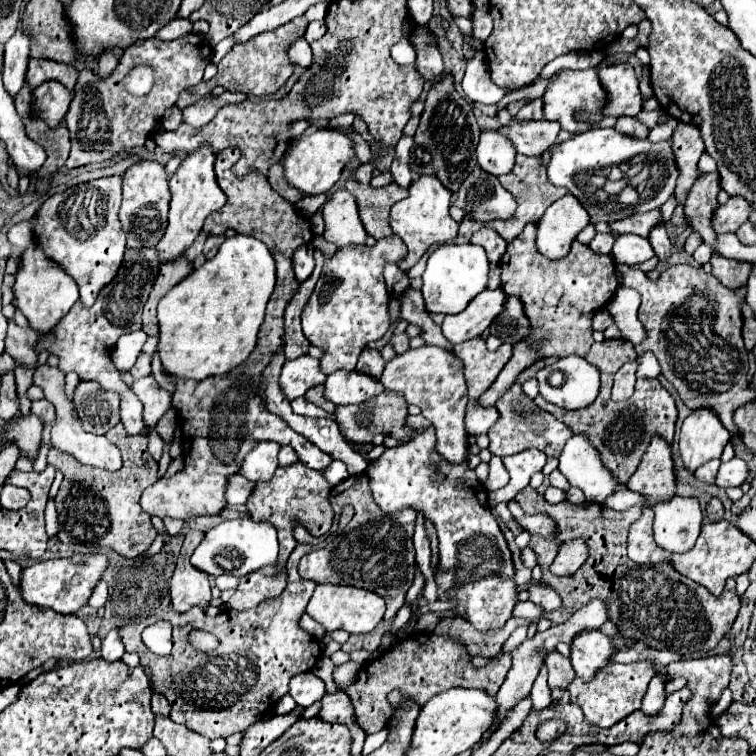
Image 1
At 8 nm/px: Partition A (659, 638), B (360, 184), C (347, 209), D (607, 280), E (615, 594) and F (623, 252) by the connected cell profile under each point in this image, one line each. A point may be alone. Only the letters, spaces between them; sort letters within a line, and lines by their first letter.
A E
B
C
D
F

